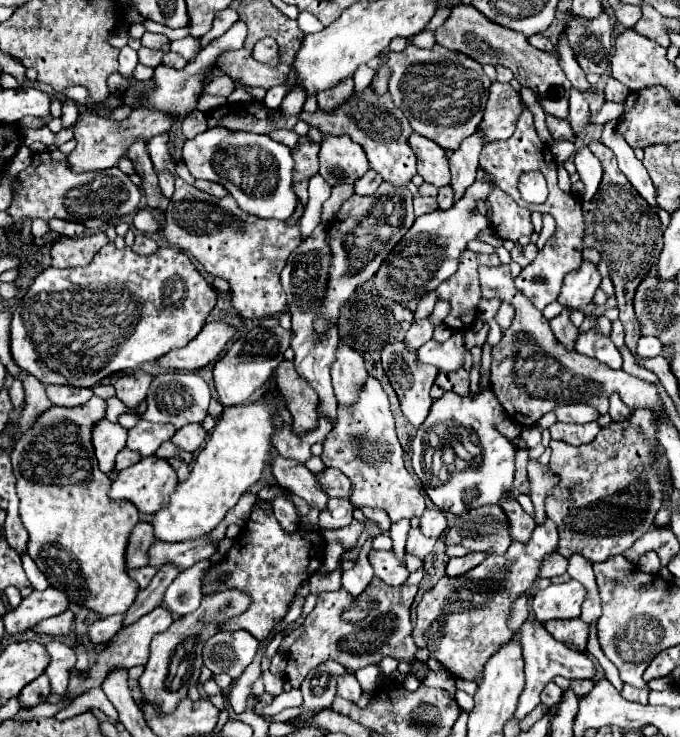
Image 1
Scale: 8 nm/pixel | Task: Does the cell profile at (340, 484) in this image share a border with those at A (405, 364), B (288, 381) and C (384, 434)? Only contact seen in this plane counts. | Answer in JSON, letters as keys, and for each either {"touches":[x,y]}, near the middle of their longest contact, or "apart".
{"A":"apart","B":"apart","C":{"touches":[344,476]}}

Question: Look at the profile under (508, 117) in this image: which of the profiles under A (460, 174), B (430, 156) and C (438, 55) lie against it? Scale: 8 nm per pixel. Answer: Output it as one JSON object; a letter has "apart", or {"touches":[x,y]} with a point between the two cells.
{"A":{"touches":[480,137]},"B":"apart","C":{"touches":[484,107]}}

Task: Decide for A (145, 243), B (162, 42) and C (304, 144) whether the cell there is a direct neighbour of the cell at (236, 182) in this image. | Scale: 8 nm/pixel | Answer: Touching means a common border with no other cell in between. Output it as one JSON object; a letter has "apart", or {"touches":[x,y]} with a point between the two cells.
{"A":"apart","B":"apart","C":{"touches":[293,166]}}

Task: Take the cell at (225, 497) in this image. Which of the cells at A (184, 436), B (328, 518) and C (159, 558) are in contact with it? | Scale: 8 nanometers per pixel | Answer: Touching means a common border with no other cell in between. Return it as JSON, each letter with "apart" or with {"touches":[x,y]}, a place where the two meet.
{"A":{"touches":[204,442]},"B":"apart","C":{"touches":[182,541]}}

